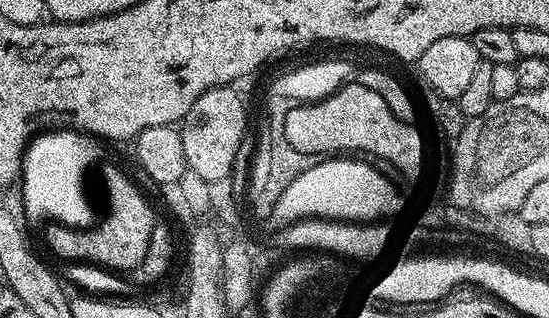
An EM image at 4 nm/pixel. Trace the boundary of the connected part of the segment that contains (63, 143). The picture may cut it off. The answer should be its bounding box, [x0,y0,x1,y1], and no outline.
[20,128,101,229]

